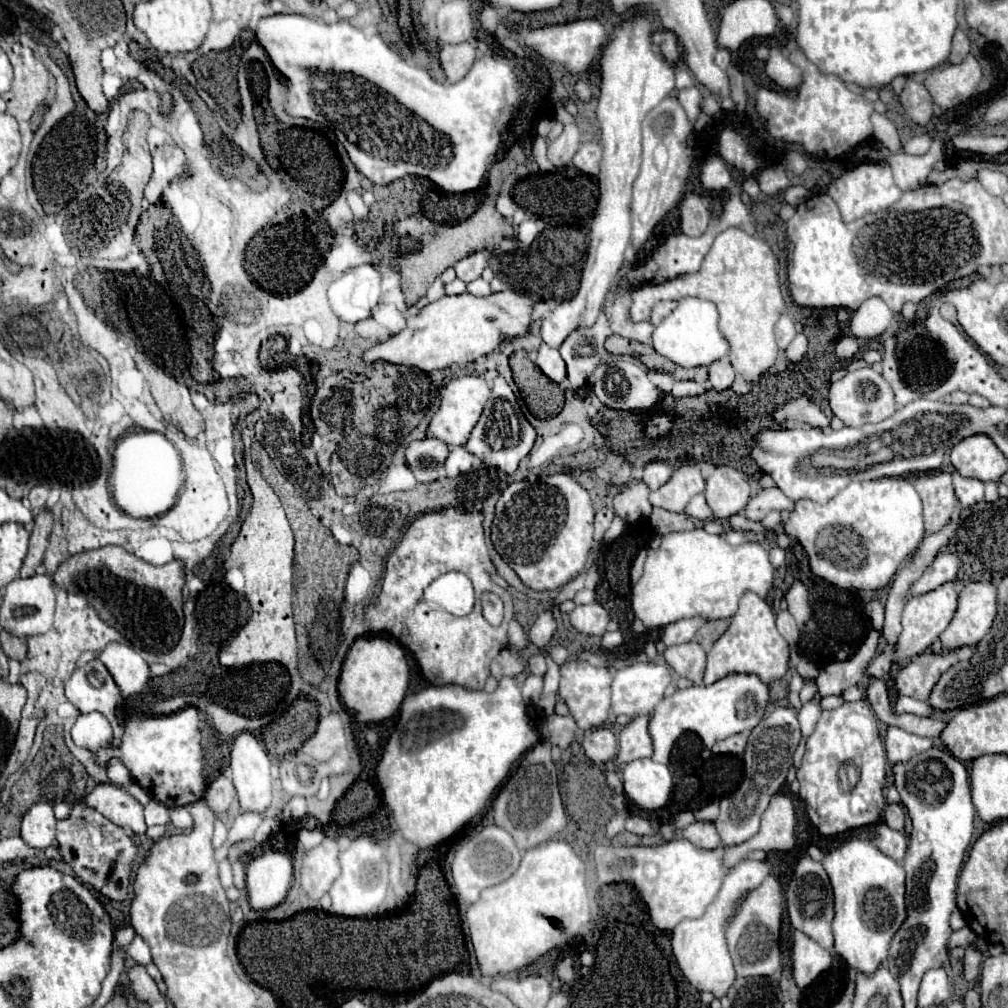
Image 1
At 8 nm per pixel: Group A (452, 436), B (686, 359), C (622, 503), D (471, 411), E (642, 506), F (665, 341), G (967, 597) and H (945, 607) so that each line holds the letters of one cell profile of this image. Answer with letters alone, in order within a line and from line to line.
A D
B F
C E
G
H

